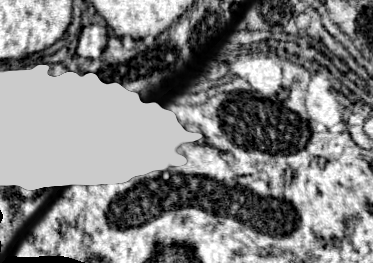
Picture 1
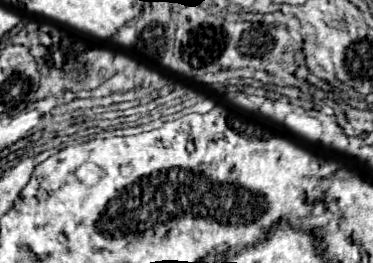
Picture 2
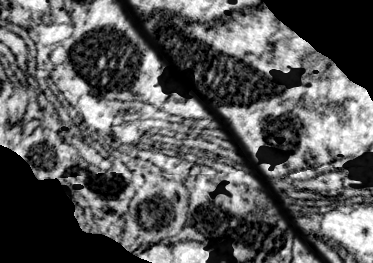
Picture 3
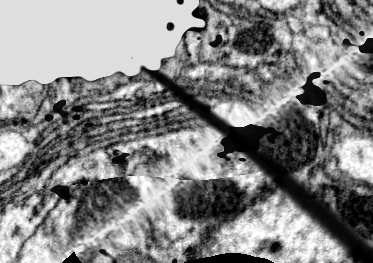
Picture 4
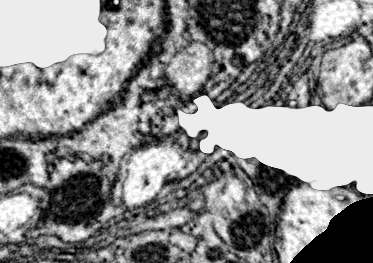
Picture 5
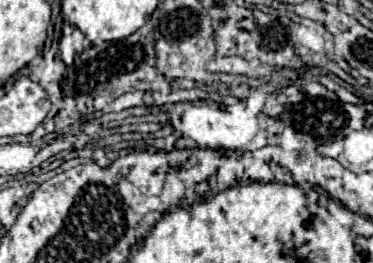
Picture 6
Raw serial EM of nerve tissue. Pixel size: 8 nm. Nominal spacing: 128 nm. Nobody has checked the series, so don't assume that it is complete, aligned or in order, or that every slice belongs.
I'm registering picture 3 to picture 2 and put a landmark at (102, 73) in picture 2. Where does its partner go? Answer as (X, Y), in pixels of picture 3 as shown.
(241, 199)

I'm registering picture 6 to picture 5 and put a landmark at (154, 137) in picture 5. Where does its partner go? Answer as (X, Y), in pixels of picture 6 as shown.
(221, 148)

